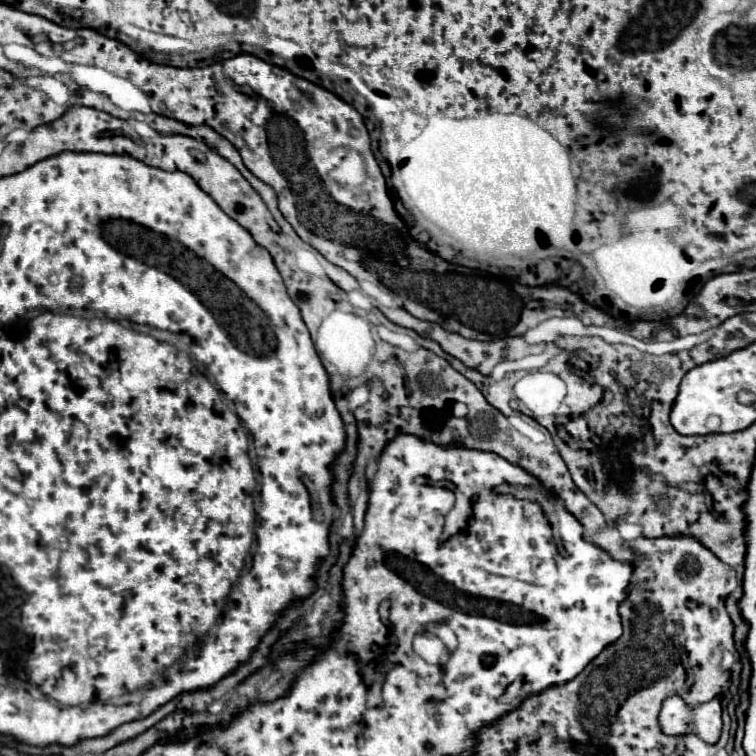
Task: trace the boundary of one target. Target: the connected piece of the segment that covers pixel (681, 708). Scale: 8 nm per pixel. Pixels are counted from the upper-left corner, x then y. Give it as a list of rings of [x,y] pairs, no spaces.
[[[673,695],[662,703],[659,724],[665,734],[695,732],[703,742],[717,744],[721,736],[721,712],[721,696],[697,708],[689,708],[680,696]]]

